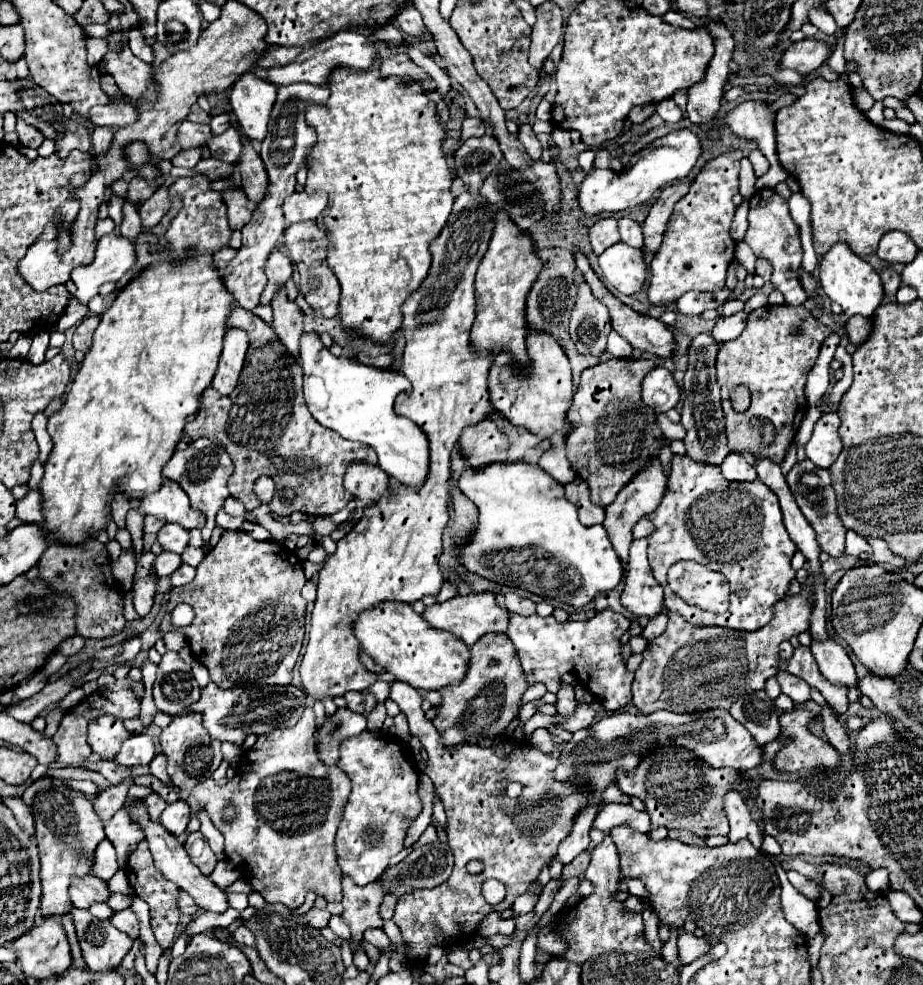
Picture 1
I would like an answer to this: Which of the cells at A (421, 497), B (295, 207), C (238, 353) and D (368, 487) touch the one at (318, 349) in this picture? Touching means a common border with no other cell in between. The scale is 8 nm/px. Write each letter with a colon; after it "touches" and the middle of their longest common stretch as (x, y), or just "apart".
A: touches (416, 425)
B: apart
C: apart
D: touches (383, 470)

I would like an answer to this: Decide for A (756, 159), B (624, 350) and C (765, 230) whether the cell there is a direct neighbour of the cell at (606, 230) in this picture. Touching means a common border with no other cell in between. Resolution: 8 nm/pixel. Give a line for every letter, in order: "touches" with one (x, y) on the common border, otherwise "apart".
A: apart
B: apart
C: apart

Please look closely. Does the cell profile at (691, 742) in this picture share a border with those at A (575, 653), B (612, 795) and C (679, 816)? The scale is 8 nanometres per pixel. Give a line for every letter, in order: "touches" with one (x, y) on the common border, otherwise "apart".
A: touches (613, 712)
B: touches (603, 792)
C: touches (675, 747)

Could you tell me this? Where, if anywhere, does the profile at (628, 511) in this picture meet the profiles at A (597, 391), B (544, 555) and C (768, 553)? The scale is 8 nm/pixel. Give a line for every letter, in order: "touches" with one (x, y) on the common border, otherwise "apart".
A: touches (630, 480)
B: touches (612, 545)
C: touches (662, 496)

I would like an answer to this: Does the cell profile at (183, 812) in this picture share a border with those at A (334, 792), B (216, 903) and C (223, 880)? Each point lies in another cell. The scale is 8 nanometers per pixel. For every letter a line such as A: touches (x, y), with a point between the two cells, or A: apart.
A: touches (188, 805)
B: touches (167, 829)
C: apart

